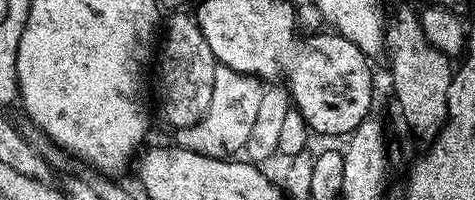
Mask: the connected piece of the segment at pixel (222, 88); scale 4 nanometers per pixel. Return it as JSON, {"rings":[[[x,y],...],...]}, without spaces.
{"rings":[[[218,64],[214,68],[212,80],[212,104],[208,104],[208,112],[197,126],[189,127],[189,149],[198,154],[211,156],[234,156],[245,147],[252,124],[256,120],[260,108],[260,96],[264,89],[263,83],[251,74],[241,74],[232,68]]]}

